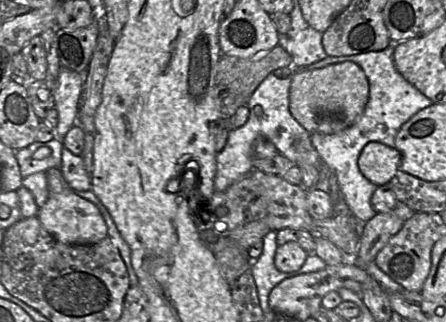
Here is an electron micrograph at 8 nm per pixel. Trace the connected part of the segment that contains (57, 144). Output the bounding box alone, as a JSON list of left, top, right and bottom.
[16,139,63,178]

